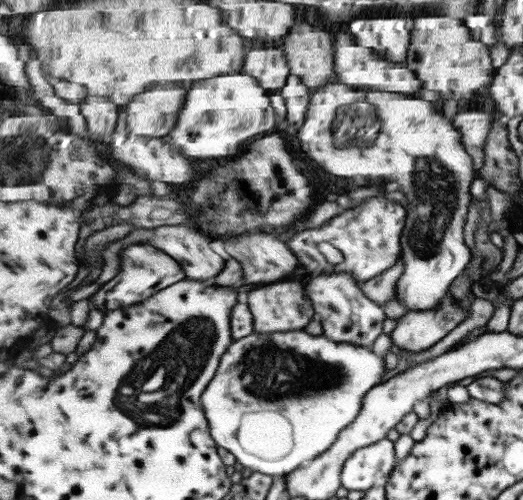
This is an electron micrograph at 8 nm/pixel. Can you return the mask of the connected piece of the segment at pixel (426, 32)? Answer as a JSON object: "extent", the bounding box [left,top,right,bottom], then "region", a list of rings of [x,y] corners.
{"extent":[405,16,496,100],"region":[[[420,16],[412,29],[412,43],[405,66],[411,68],[421,80],[425,90],[433,90],[447,100],[471,98],[477,90],[491,86],[496,69],[490,47],[477,42],[465,20],[449,16]]]}

